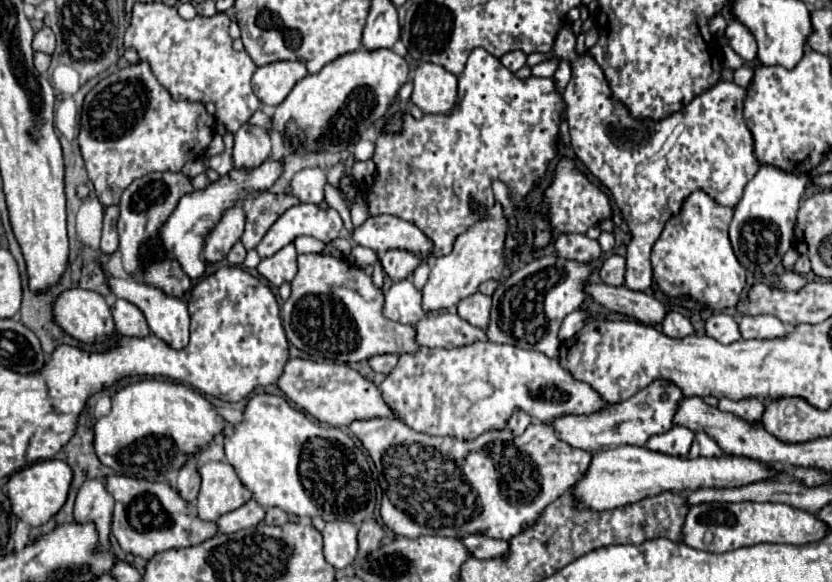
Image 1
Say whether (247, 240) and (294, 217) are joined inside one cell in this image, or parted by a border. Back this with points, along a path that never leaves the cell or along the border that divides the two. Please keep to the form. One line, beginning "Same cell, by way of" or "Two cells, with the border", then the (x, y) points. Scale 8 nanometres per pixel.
Two cells, with the border (256, 249), (262, 238), (266, 235), (266, 232), (270, 229), (270, 226), (288, 208), (299, 206), (301, 203)

